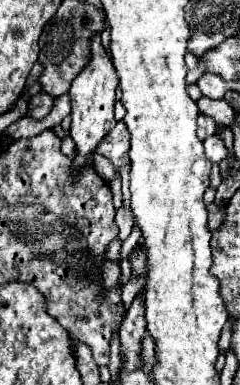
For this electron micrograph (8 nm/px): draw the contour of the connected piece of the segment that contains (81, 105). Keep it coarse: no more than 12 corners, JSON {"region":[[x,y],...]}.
{"region":[[100,36],[72,80],[78,172],[116,126],[118,74]]}

